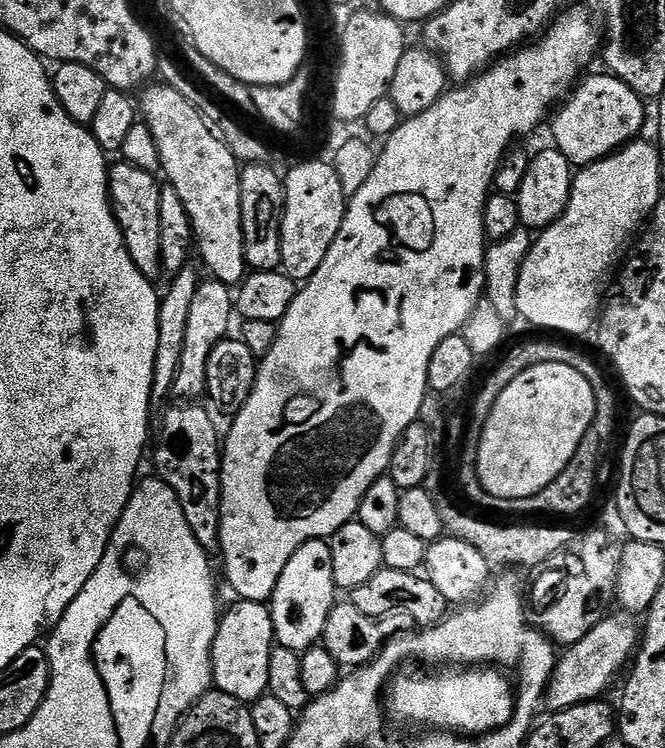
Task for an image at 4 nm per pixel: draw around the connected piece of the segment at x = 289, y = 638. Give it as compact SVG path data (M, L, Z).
M307 540L292 555L290 562L286 562L286 570L282 570L270 601L272 625L276 631L275 643L281 648L289 648L301 654L307 652L323 637L326 618L330 618L330 610L338 603L336 595L338 589L334 582L328 540Z

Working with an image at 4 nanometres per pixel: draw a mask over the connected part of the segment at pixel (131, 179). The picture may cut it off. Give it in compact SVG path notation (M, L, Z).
M117 162L117 164L113 163L108 173L108 194L112 201L112 213L114 213L116 216L118 226L122 230L122 238L124 239L126 250L130 254L130 258L134 258L134 266L138 266L138 270L142 270L142 274L147 278L147 280L151 280L153 282L159 281L159 276L162 276L162 269L160 267L160 263L162 262L162 221L160 215L158 214L160 206L160 190L162 184L161 181L158 182L156 179L157 177L153 175L153 173L147 172L146 170L138 170L138 166L134 166L133 164L125 164L123 162Z

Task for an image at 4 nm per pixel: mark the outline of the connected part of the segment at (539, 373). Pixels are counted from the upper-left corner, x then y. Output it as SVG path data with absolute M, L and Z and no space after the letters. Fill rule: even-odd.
M546 362L530 366L525 372L518 374L518 378L514 378L514 382L510 382L510 386L506 386L506 390L502 390L502 394L498 394L498 402L494 402L490 416L486 418L486 426L482 430L482 438L478 446L478 462L476 463L478 478L482 482L482 486L491 496L502 498L505 502L518 498L530 498L534 494L538 494L546 486L550 486L550 482L554 482L554 478L558 478L558 474L562 474L562 470L566 470L566 466L570 462L570 458L574 458L578 446L585 443L587 436L584 435L587 432L589 435L593 431L595 423L596 399L594 398L594 390L590 386L590 382L586 382L586 378L582 378L582 374L578 374L578 370L574 370L574 366L562 366L562 362Z

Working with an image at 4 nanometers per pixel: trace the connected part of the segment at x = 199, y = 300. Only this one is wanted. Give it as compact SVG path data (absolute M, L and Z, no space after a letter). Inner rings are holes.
M211 278L205 279L194 294L194 303L190 305L190 319L186 321L186 343L182 345L182 362L178 362L178 374L174 378L171 395L184 402L196 402L207 393L206 366L210 362L210 354L214 354L214 346L218 346L229 335L228 327L234 317L234 292L231 287Z

